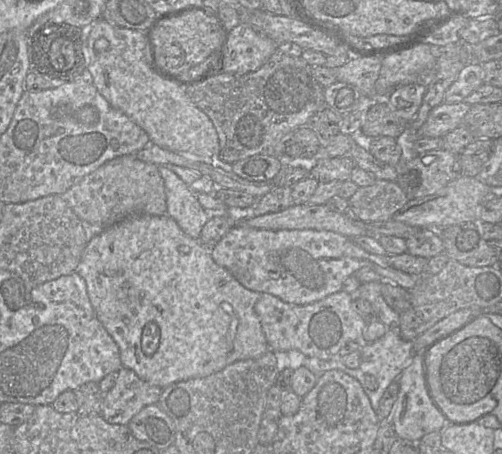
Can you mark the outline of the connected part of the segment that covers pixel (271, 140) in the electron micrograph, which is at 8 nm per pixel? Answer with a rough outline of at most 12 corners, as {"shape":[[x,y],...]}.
{"shape":[[301,56],[186,88],[230,164],[284,158],[324,106]]}

